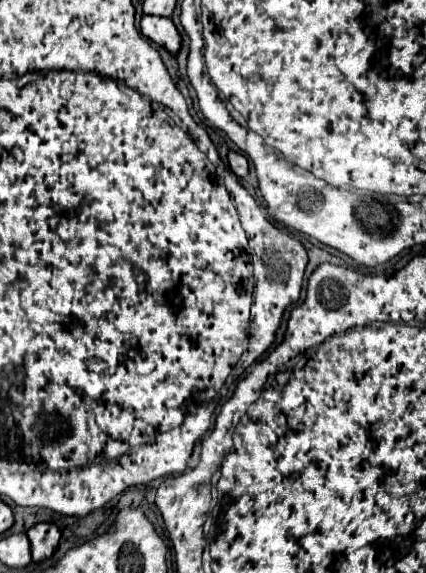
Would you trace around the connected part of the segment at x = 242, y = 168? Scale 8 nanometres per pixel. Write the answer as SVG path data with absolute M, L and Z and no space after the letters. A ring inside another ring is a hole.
M229 152L229 154L227 154L227 160L229 160L229 168L231 168L239 178L245 178L245 176L247 176L249 164L247 164L247 160L245 160L243 154L239 154L239 152Z

